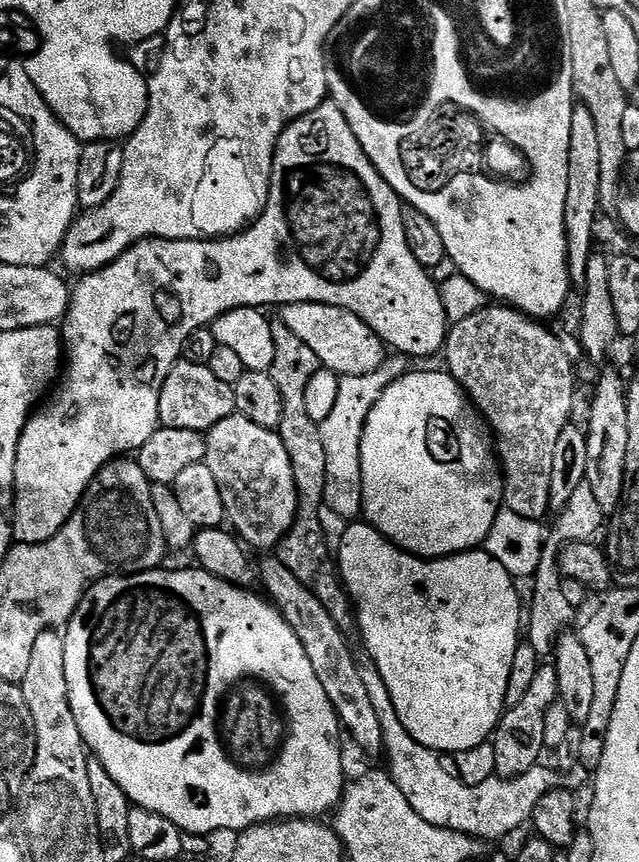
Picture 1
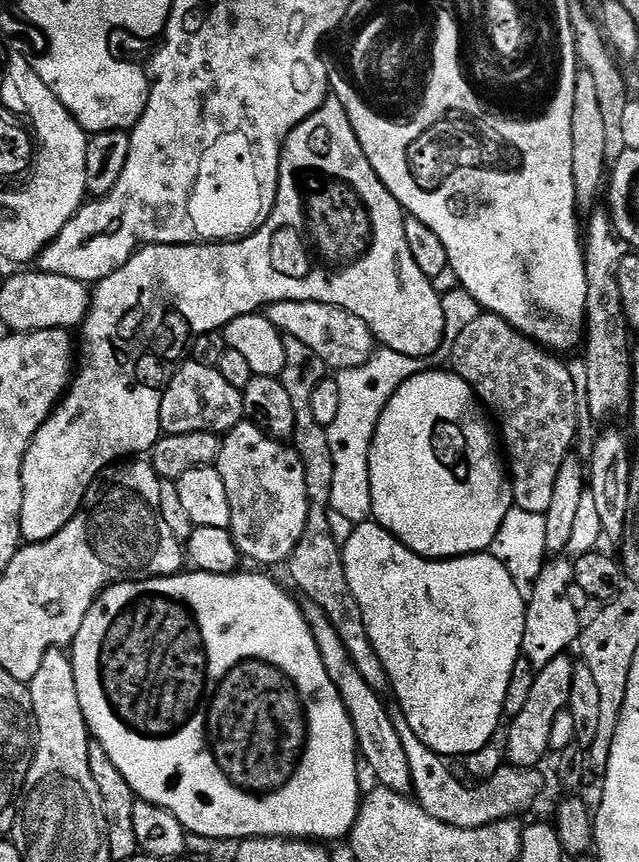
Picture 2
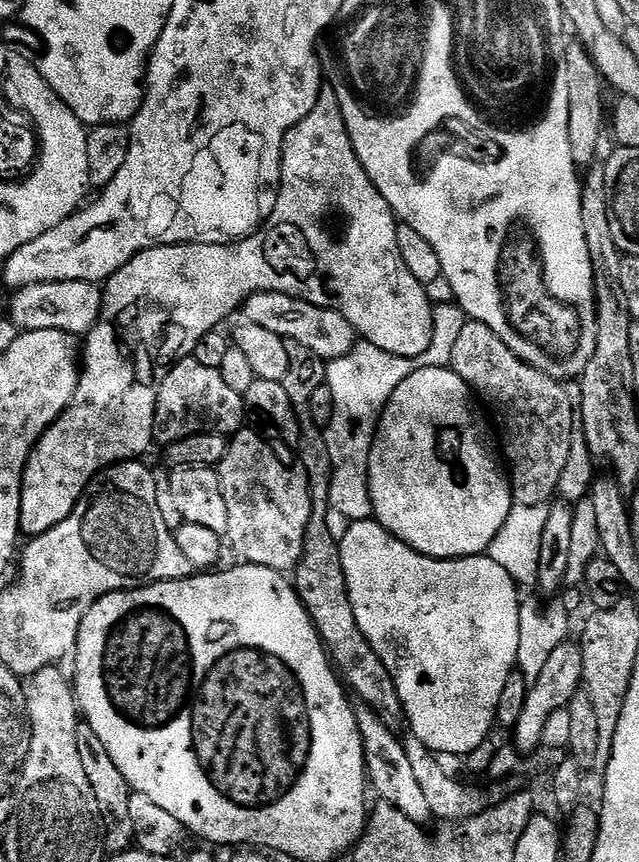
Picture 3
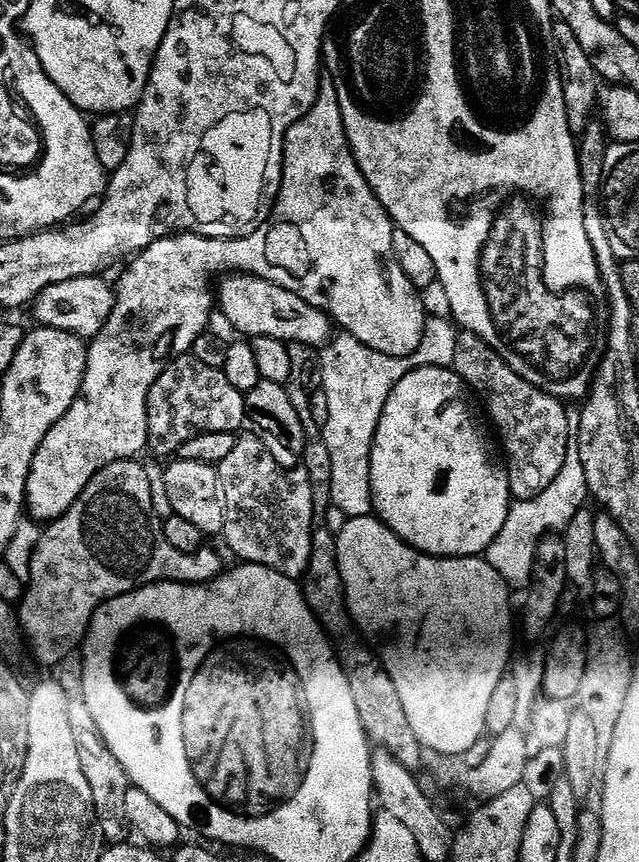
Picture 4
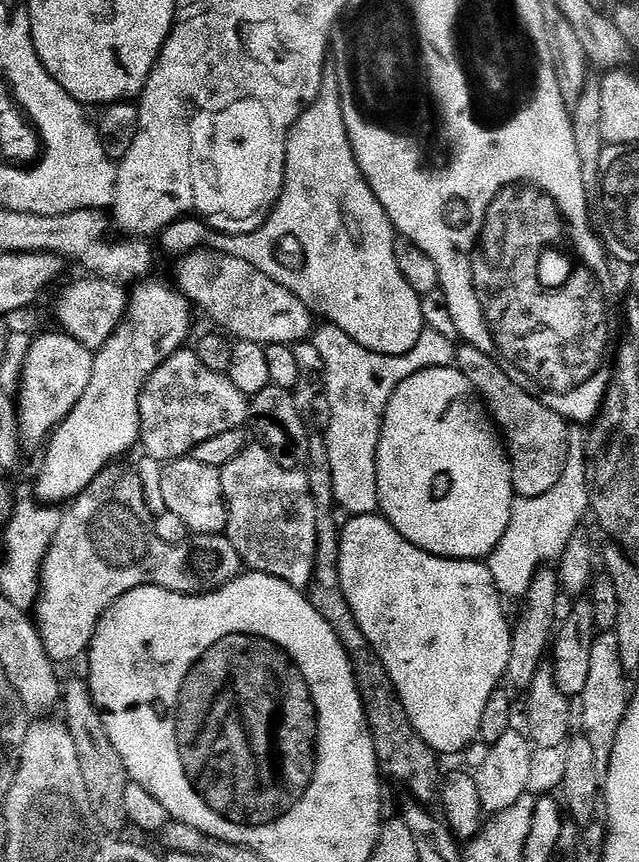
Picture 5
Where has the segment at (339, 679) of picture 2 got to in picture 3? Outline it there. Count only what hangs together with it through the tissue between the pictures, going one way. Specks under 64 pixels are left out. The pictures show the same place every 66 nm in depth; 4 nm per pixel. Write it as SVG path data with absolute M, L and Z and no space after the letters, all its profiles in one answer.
M367 706L356 708L356 725L364 743L364 766L366 780L377 792L379 799L390 807L401 811L406 818L419 821L420 816L429 815L426 794L422 794L422 786L418 786L418 778L414 778L414 770L410 767L410 758L406 754L403 743L387 728L386 720Z

